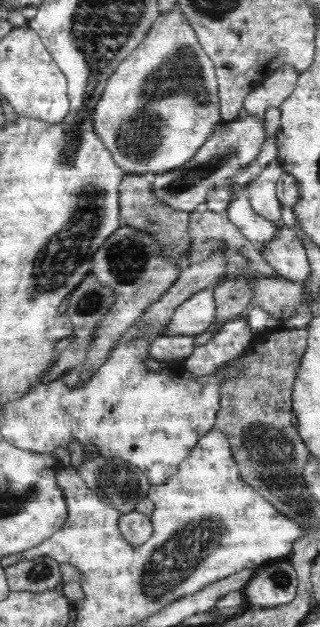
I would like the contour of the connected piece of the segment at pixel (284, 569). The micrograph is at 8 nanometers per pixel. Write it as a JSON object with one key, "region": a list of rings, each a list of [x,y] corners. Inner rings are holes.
{"region":[[[288,559],[272,560],[257,569],[243,593],[255,608],[275,608],[290,603],[297,594],[298,576]]]}

